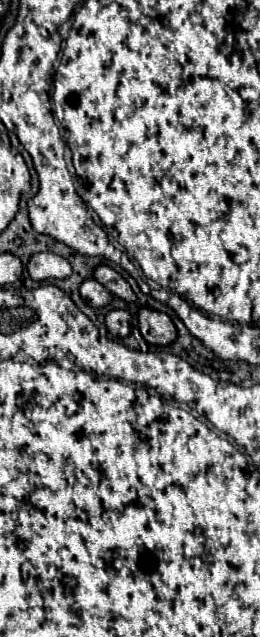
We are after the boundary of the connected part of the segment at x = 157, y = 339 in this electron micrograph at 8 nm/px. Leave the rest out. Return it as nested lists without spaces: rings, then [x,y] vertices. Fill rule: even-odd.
[[[140,308],[138,324],[140,324],[140,334],[148,344],[166,346],[176,340],[176,326],[164,312],[152,308]]]

